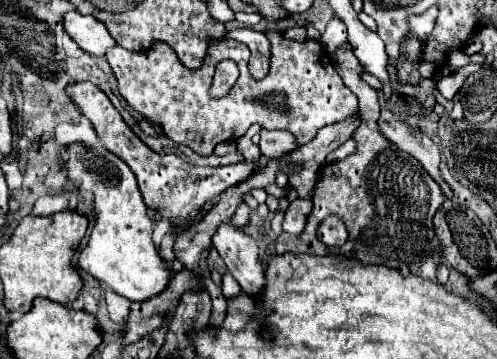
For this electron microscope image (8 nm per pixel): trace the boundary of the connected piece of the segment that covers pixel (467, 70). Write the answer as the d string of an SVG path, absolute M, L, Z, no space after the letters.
M469 63L469 65L465 65L465 67L457 69L453 75L449 75L449 77L441 77L439 83L437 83L439 93L441 93L445 99L451 101L451 99L455 97L455 93L459 91L459 87L463 85L463 81L465 81L471 73L475 73L477 69L479 69L477 63Z

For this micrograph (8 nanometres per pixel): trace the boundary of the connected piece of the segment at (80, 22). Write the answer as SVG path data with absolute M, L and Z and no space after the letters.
M69 11L65 15L65 31L83 51L95 57L103 57L105 51L115 45L115 39L109 35L105 25L101 25L101 21L77 11Z

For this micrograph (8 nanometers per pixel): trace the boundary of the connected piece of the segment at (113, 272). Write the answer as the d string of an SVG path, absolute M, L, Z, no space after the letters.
M69 145L67 153L69 161L65 173L71 181L81 181L81 189L95 193L95 209L99 211L91 239L79 255L79 267L129 301L147 301L159 295L169 285L173 273L151 239L153 217L147 213L133 171L107 149Z

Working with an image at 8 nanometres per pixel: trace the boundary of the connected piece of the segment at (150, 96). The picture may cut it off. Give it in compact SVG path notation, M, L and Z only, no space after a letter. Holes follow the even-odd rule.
M269 31L269 41L271 41L271 69L269 69L267 77L261 81L249 77L249 71L247 71L249 49L247 49L247 45L243 45L235 39L211 43L209 57L205 59L203 67L197 71L183 67L177 59L175 51L169 49L169 45L161 45L161 43L153 45L153 49L149 49L149 51L127 51L127 49L115 45L113 49L107 51L105 57L115 73L121 97L137 113L141 113L149 123L157 123L175 145L187 145L199 155L211 155L215 145L239 139L253 123L259 123L265 129L287 129L297 137L299 145L305 145L317 135L317 131L321 127L343 121L343 119L351 117L353 113L357 113L357 97L343 85L341 77L337 75L337 71L329 59L329 53L323 49L321 43L287 41L279 35L279 31ZM225 59L235 61L241 75L239 75L235 87L231 89L231 93L227 93L223 99L211 99L209 87L211 87L211 79L215 73L215 65Z

